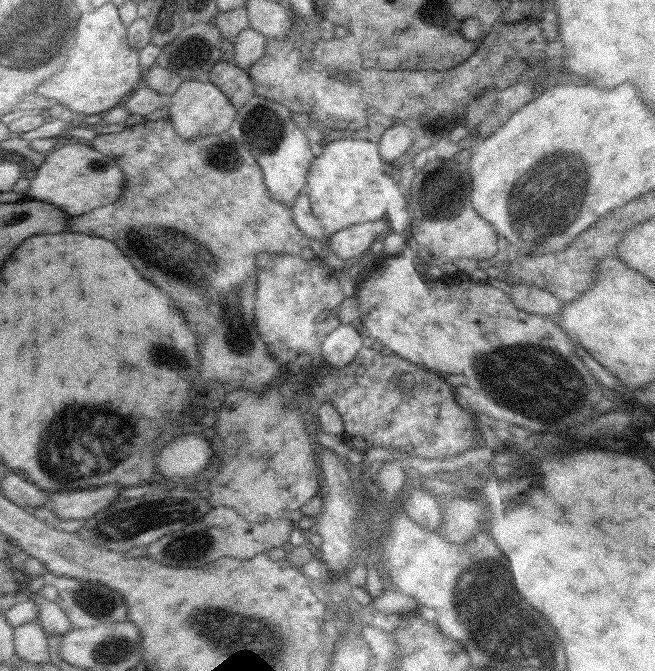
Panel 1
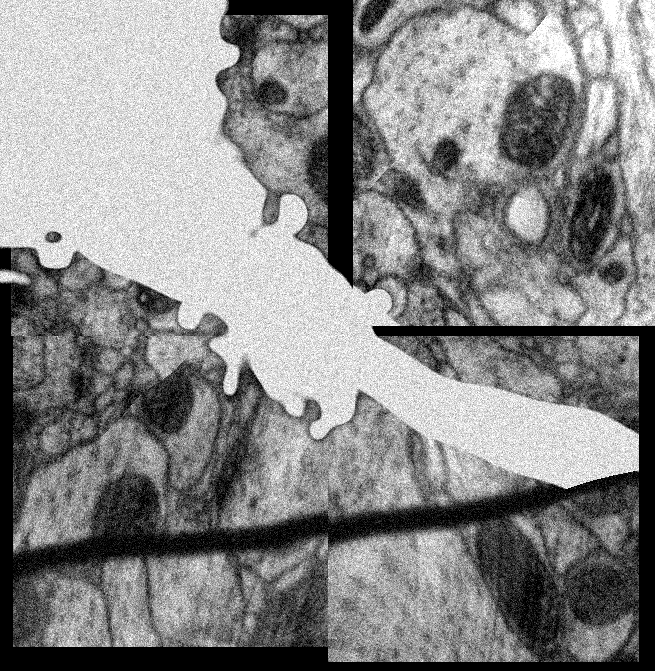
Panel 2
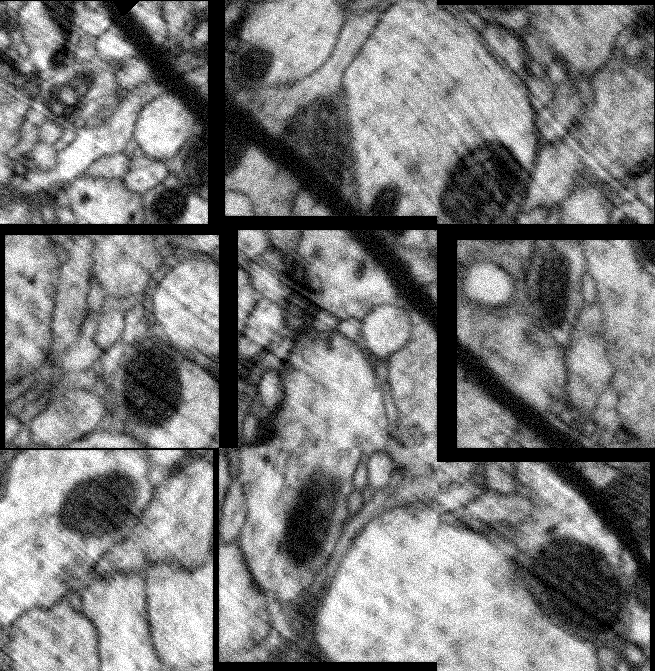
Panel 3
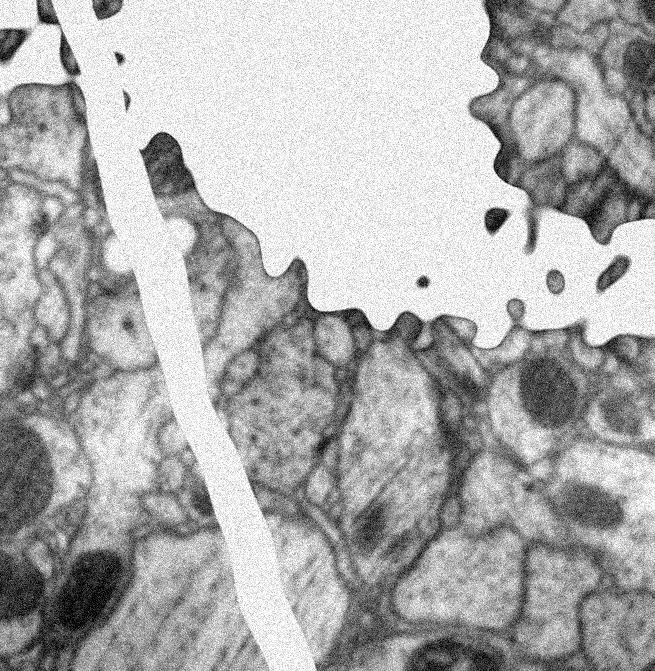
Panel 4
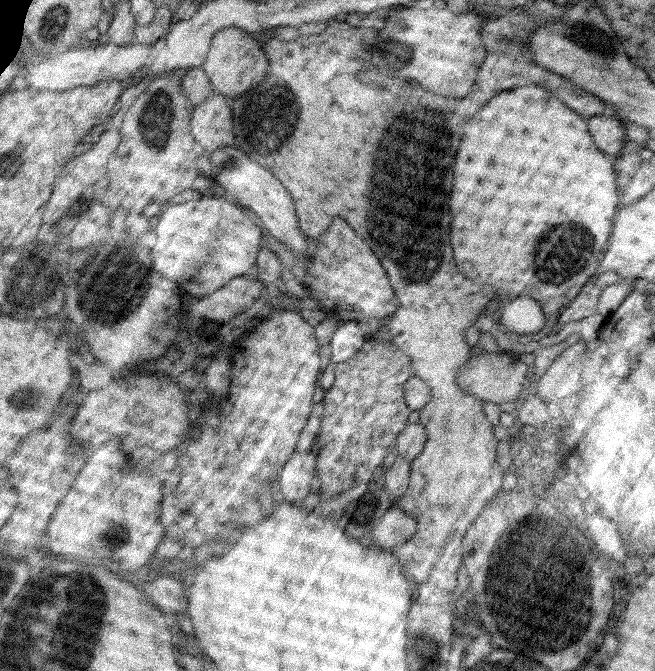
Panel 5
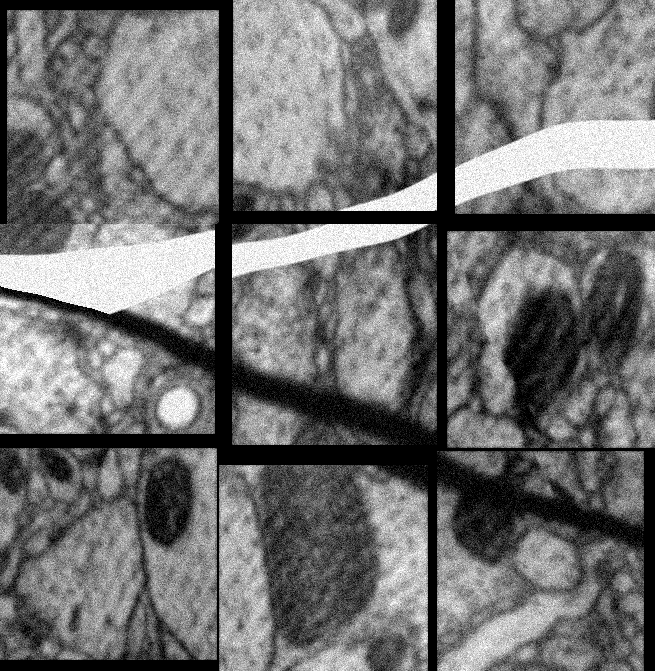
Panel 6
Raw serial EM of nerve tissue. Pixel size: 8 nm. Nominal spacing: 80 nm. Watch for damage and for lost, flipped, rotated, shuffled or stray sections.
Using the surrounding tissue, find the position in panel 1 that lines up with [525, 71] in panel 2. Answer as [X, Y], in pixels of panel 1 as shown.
[40, 422]

